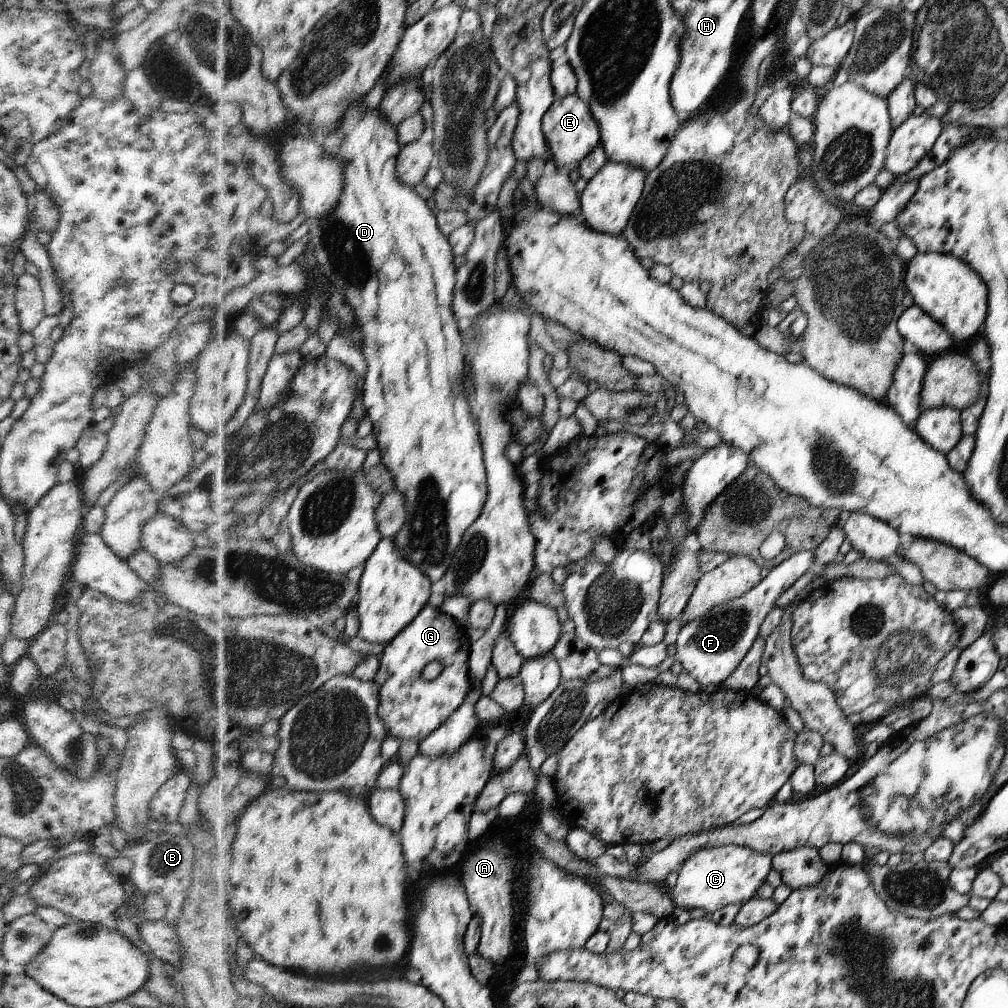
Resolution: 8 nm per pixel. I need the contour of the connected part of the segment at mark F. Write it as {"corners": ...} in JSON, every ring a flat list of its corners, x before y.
{"corners":[[800,550,779,566,773,567,770,574,748,594,740,596,732,604,716,606,700,621,682,625,675,643,676,655,673,659,702,687,720,684,722,680,726,680,750,653,761,630,760,626,772,612,772,608,776,607,776,600,808,571,814,562,814,550]]}

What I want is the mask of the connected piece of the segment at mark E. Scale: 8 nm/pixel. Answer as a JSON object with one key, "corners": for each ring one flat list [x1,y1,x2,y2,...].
{"corners":[[577,93,555,100,543,118,543,134,551,147,551,160,558,170,565,172,579,169,582,158,586,158,598,144,601,144,599,124,596,123,587,102]]}

